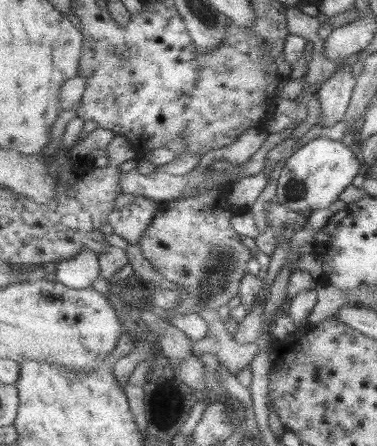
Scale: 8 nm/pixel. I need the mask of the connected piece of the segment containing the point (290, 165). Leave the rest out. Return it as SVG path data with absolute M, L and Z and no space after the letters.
M326 136L310 140L286 159L276 183L277 202L295 212L307 207L326 209L353 183L361 163L358 153L340 140Z

